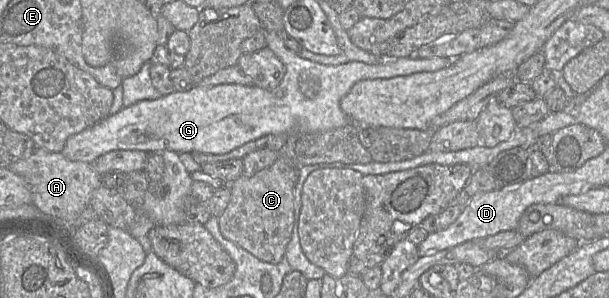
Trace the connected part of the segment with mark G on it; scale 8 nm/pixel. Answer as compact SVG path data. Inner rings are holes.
M276 31L265 32L265 35L267 47L286 68L284 78L276 89L266 90L241 84L194 85L187 92L175 91L156 100L139 101L70 136L61 151L62 155L71 161L93 163L113 150L224 154L269 134L296 132L300 135L328 131L352 123L342 111L340 102L358 81L434 72L450 66L459 58L401 57L378 64L352 61L329 66L300 57L286 47Z

